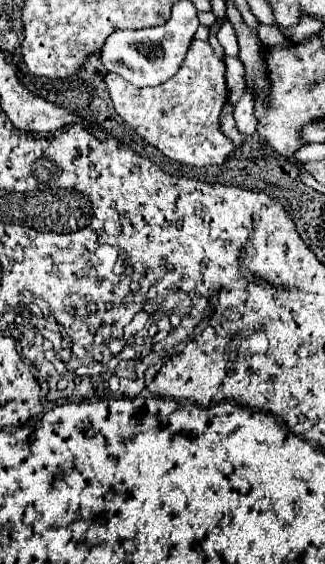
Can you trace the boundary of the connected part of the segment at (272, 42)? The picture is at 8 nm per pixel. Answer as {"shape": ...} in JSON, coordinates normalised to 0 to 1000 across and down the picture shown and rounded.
{"shape":[[[797,44],[797,69],[809,76],[809,83],[883,83],[889,73],[883,66],[865,59],[858,48],[822,48],[822,44]]]}

